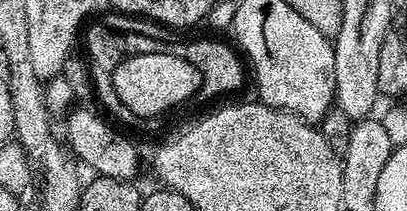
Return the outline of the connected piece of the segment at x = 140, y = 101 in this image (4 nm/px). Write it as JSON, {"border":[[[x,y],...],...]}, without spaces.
{"border":[[[173,52],[127,58],[111,71],[111,79],[113,88],[117,88],[117,96],[121,96],[121,104],[125,104],[125,108],[129,108],[129,112],[133,112],[139,120],[155,118],[189,101],[201,90],[197,68]]]}

